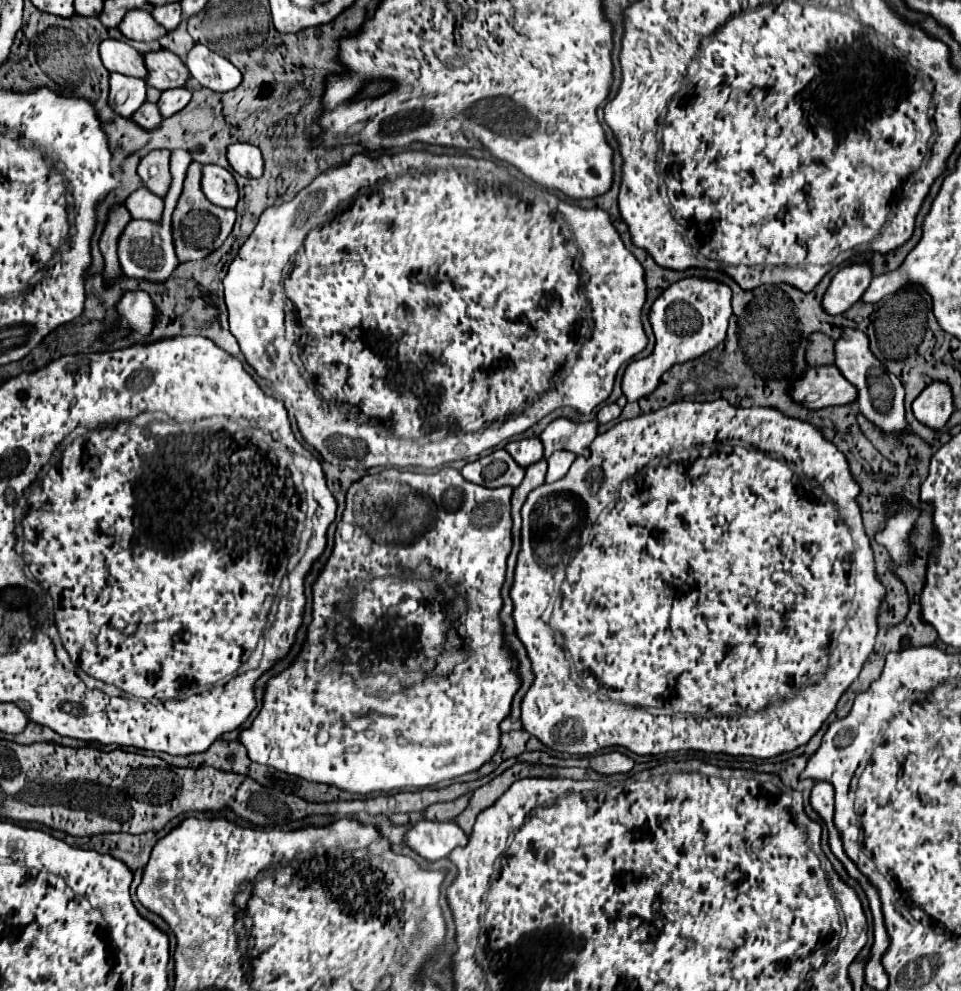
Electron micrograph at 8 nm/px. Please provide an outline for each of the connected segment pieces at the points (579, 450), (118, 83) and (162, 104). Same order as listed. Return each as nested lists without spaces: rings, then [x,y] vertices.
[[[555,419],[551,421],[543,433],[539,435],[545,457],[549,457],[553,451],[571,451],[575,455],[589,457],[589,445],[597,437],[597,423],[573,423],[569,419]]]
[[[111,73],[111,93],[109,93],[109,105],[111,109],[125,117],[131,119],[133,113],[145,103],[145,91],[147,85],[141,79],[133,79],[133,77],[125,77],[119,73]]]
[[[181,87],[181,89],[169,89],[169,91],[161,93],[161,99],[157,105],[159,105],[159,111],[163,117],[173,117],[183,107],[187,107],[189,101],[191,101],[191,91]]]

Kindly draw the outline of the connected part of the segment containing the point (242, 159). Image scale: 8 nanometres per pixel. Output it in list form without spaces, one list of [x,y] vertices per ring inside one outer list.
[[[235,143],[229,147],[229,163],[243,177],[261,177],[263,175],[263,157],[255,145]]]

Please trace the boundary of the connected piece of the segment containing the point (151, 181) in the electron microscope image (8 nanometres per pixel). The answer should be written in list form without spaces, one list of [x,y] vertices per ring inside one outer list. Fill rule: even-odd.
[[[153,151],[139,163],[139,177],[143,179],[145,187],[159,197],[165,197],[171,185],[171,171],[169,171],[169,157],[171,151]]]

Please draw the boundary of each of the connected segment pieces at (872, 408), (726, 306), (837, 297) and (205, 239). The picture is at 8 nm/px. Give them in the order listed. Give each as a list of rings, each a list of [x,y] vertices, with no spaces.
[[[845,329],[843,337],[835,343],[835,365],[843,373],[843,377],[857,387],[857,403],[861,413],[883,433],[905,433],[909,429],[905,421],[905,407],[903,407],[903,385],[895,375],[889,375],[887,369],[883,373],[883,363],[875,359],[869,351],[869,339],[861,331]]]
[[[687,277],[671,287],[667,287],[661,297],[653,303],[649,321],[655,333],[655,349],[647,359],[631,363],[623,375],[623,395],[627,401],[639,401],[641,397],[653,393],[659,385],[661,375],[675,363],[685,363],[701,357],[703,353],[715,349],[727,333],[731,317],[731,289],[719,281],[707,281],[697,277]]]
[[[849,265],[849,267],[841,269],[833,277],[829,289],[825,291],[821,307],[829,315],[839,315],[839,313],[847,311],[851,305],[855,305],[861,299],[861,295],[869,287],[871,279],[873,279],[873,275],[871,275],[869,265]]]
[[[193,161],[193,165],[189,165],[185,189],[181,193],[177,209],[173,213],[173,237],[175,237],[177,255],[179,255],[181,263],[205,259],[209,253],[219,249],[225,243],[225,239],[231,235],[235,217],[237,217],[237,213],[233,209],[215,207],[211,201],[205,199],[205,195],[201,191],[201,167],[203,165],[197,165],[195,161]]]

